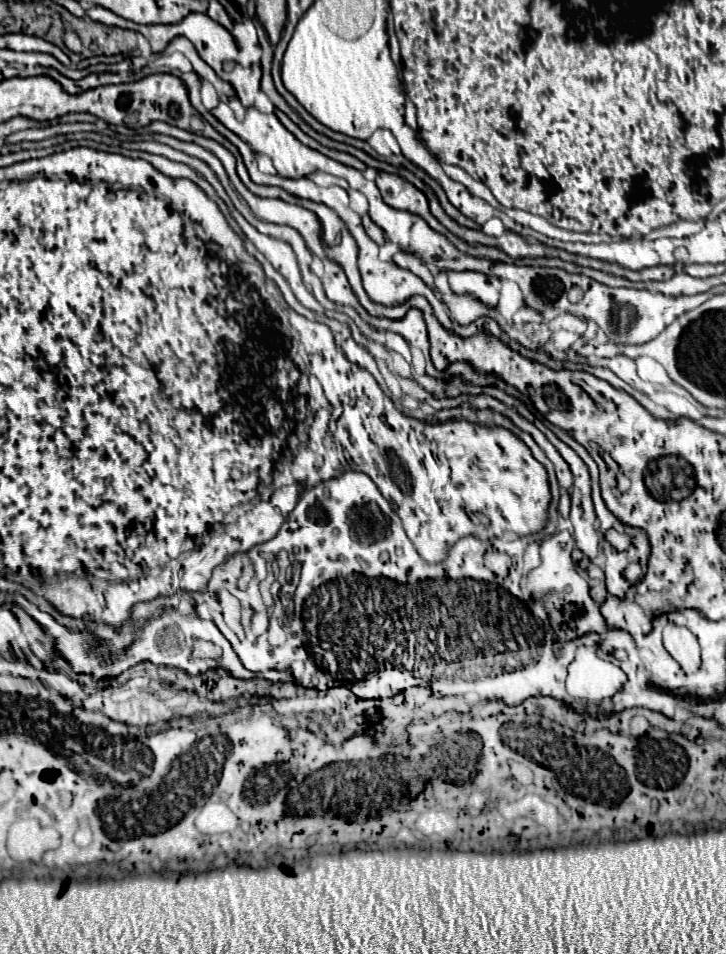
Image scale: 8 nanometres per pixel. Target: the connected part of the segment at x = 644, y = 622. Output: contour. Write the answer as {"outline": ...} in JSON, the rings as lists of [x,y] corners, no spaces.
{"outline":[[[631,587],[625,599],[617,599],[609,595],[607,601],[601,605],[601,613],[611,627],[625,629],[631,635],[645,635],[651,631],[653,615],[645,613],[645,609],[637,603],[635,593],[641,591],[637,591],[637,587]]]}

